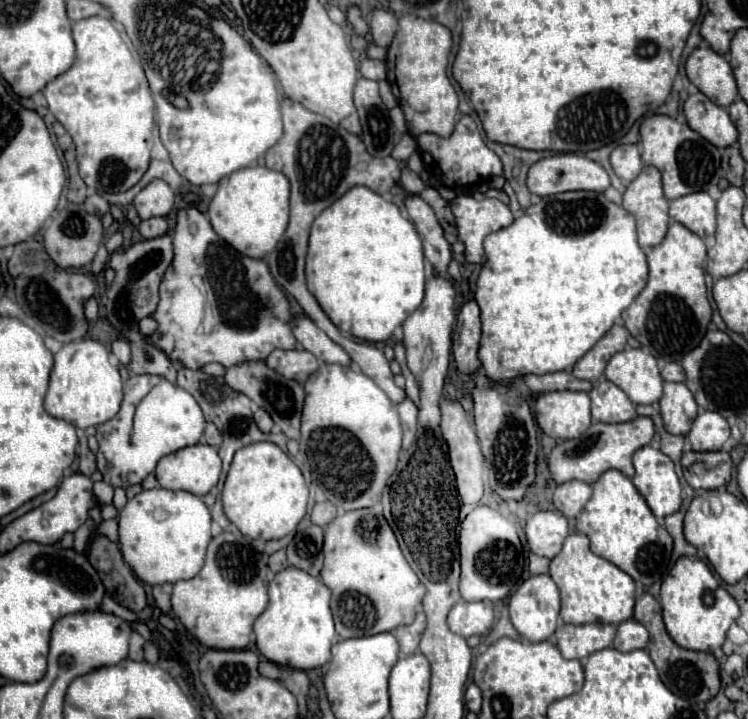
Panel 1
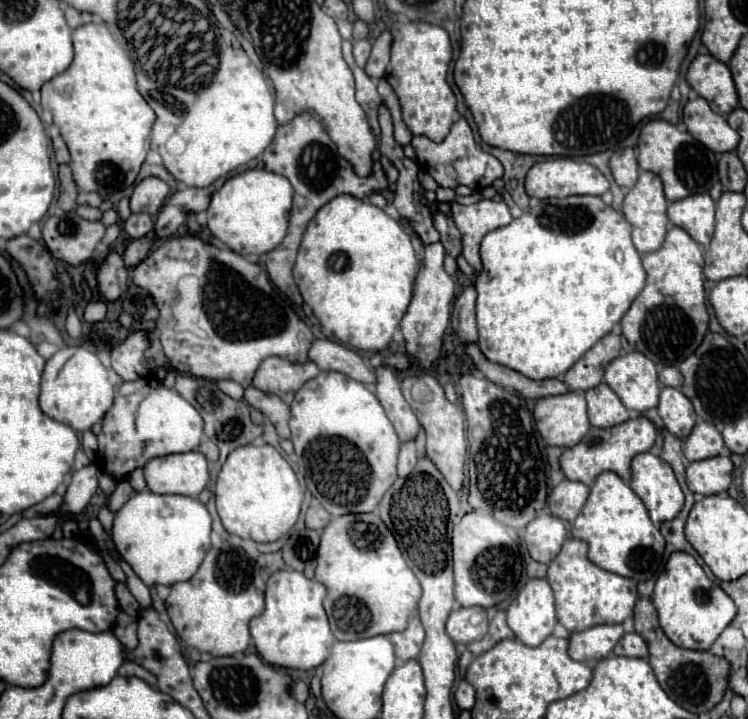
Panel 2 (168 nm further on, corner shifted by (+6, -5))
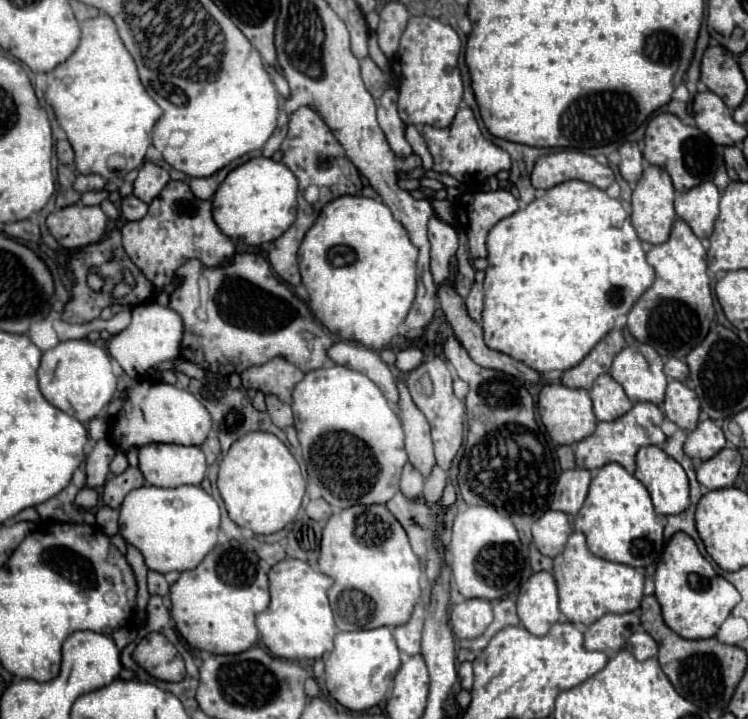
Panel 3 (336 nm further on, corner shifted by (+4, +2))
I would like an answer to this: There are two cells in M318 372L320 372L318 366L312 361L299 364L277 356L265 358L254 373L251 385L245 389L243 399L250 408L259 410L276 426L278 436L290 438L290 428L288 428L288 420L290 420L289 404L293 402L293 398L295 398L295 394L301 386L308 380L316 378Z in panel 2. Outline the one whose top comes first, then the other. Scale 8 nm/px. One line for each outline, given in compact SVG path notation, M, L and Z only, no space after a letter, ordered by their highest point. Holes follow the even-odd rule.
M265 358L253 375L251 385L257 390L280 397L286 405L293 402L296 392L304 383L316 378L318 366L309 361L305 364L293 363L284 358Z
M249 385L245 389L243 399L250 408L259 410L260 413L264 414L276 426L278 436L290 438L290 428L288 428L290 407L280 397L265 393L263 390L257 390L257 388Z

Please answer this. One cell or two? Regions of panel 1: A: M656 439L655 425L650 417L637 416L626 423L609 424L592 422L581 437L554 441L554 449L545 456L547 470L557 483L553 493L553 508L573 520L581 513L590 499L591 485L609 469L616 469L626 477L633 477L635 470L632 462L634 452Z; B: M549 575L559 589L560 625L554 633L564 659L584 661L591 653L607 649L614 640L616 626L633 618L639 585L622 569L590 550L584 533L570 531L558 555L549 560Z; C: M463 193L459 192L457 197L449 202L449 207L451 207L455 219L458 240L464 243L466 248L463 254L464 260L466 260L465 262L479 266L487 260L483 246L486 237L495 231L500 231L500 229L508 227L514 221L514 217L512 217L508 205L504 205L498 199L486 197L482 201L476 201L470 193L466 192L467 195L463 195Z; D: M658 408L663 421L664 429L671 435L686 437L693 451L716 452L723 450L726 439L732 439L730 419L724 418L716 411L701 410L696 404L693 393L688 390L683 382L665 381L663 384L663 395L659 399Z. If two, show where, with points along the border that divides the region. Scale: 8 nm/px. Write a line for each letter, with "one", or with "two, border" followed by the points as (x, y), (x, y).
A: two, border (557, 485), (572, 479), (581, 480), (590, 485)
B: two, border (561, 623), (582, 624), (596, 621), (615, 626)
C: one
D: two, border (700, 409), (691, 422), (686, 436)

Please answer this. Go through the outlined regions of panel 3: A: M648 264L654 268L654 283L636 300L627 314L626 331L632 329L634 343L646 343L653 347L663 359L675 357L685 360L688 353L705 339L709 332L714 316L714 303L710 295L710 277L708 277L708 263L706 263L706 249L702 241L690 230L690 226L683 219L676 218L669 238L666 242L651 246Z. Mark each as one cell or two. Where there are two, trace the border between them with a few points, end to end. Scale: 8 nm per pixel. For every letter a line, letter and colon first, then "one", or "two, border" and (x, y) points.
A: one

